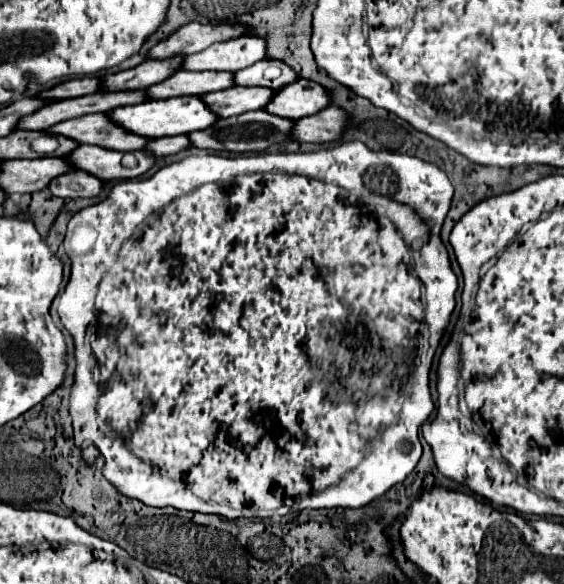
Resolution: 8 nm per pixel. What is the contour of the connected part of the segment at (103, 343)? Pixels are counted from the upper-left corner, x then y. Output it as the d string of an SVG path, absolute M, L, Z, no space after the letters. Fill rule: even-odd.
M351 141L313 153L259 153L237 157L223 157L211 153L191 155L183 161L161 167L155 175L147 179L117 183L107 199L81 209L69 221L69 231L81 223L97 229L97 241L93 251L85 255L69 255L71 277L59 299L61 323L75 341L77 365L75 381L69 395L69 413L73 417L75 445L95 445L105 459L103 475L111 483L115 483L123 495L139 499L141 503L151 507L175 507L183 511L215 513L227 519L264 519L277 511L279 515L284 516L301 509L369 505L387 489L401 483L415 469L421 457L419 427L423 425L423 421L429 419L433 411L433 401L429 395L431 357L439 345L443 329L449 323L457 291L457 277L451 271L449 254L440 236L443 219L451 205L451 197L453 187L445 171L441 171L435 163L427 163L423 159L401 153L371 151L361 141ZM387 193L393 193L390 195L393 199L405 201L409 207L413 207L429 225L429 239L413 255L415 273L409 271L413 251L405 245L395 225L385 215L383 205L387 201L385 197L388 196L382 195ZM359 243L367 243L367 249L371 251L359 251ZM383 317L385 323L381 323L379 333L377 321ZM359 387L363 387L361 397Z

